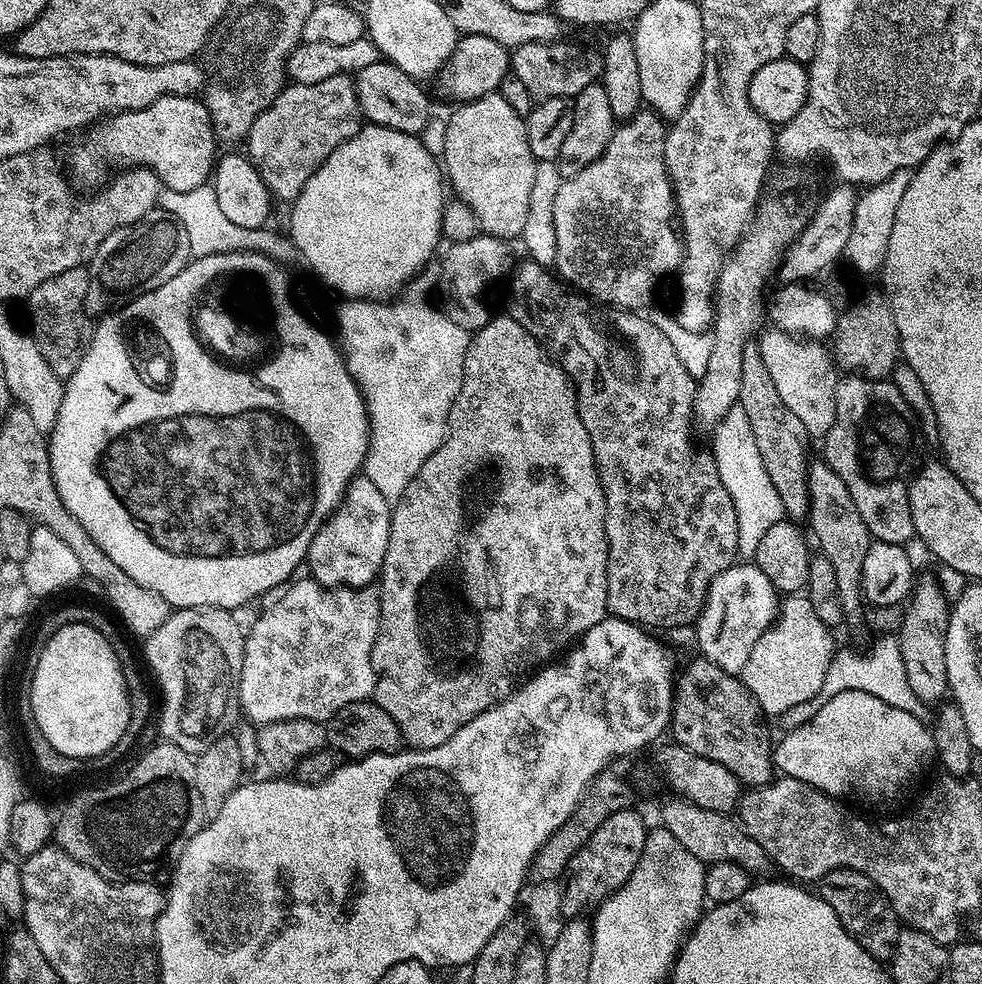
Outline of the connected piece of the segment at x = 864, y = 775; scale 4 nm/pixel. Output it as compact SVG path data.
M846 690L842 694L834 694L834 698L823 701L817 707L814 718L810 718L810 722L806 722L802 726L798 726L798 730L793 732L785 732L779 738L774 748L774 764L783 775L793 776L795 780L806 782L810 786L814 786L819 792L825 792L828 796L835 796L844 802L852 802L848 800L857 800L860 804L892 804L900 795L903 794L904 788L908 788L912 784L912 779L927 766L933 763L934 749L932 746L932 734L927 723L922 724L918 716L913 712L898 710L896 706L890 706L886 702L882 702L882 698L874 698L874 694L866 694L860 690Z

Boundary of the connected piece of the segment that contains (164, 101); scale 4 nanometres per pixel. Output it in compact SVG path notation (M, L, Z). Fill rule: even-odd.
M166 95L150 107L113 113L85 129L81 136L70 150L68 172L78 186L89 188L103 185L114 171L141 166L151 168L164 188L194 190L209 181L218 156L208 107L196 96Z

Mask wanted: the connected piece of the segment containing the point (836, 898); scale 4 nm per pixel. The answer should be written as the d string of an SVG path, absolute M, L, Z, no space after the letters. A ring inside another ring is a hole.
M835 868L819 880L818 895L832 907L841 926L848 930L862 950L866 950L866 954L881 962L891 961L898 946L901 925L896 911L872 879L853 868Z

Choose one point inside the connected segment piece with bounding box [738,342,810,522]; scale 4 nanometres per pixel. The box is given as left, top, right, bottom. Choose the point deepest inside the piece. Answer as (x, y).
(782, 441)

